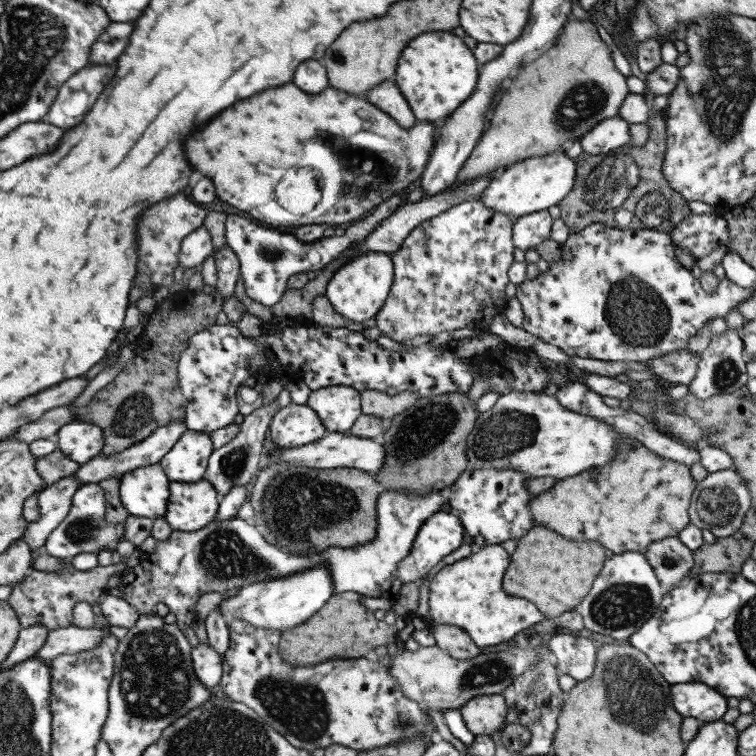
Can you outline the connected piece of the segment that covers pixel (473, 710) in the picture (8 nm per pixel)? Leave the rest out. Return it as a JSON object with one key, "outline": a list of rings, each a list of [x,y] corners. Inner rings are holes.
{"outline":[[[502,694],[482,695],[464,703],[461,715],[468,730],[475,736],[493,735],[502,730],[507,717],[507,706]]]}

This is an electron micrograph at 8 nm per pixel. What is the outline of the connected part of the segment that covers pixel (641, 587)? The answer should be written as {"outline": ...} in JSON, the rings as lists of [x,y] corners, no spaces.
{"outline":[[[624,552],[620,555],[614,555],[604,562],[604,568],[600,575],[588,591],[583,602],[574,610],[583,617],[585,628],[597,632],[606,640],[628,640],[631,634],[634,634],[646,622],[654,616],[654,612],[663,600],[664,587],[659,583],[652,566],[648,564],[648,559],[640,552]]]}

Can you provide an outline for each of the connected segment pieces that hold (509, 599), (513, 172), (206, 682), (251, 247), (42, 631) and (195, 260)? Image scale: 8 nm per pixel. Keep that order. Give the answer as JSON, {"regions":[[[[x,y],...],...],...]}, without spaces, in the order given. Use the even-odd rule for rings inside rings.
{"regions":[[[[498,544],[482,547],[476,554],[444,566],[429,586],[431,620],[434,624],[462,628],[481,649],[508,642],[519,632],[542,622],[546,618],[532,602],[510,596],[501,587],[508,566],[510,555]]],[[[564,151],[527,158],[509,165],[499,172],[484,188],[478,200],[486,207],[512,218],[520,218],[557,206],[574,188],[576,163]]],[[[206,643],[197,644],[191,652],[194,673],[198,681],[208,688],[221,682],[223,676],[223,657]]],[[[408,190],[394,194],[392,198],[378,204],[369,214],[352,222],[343,236],[322,237],[312,242],[298,240],[292,233],[281,232],[273,227],[258,226],[239,215],[227,215],[225,238],[228,246],[238,257],[246,296],[264,304],[264,306],[275,305],[287,289],[286,282],[290,275],[299,272],[318,272],[323,266],[338,258],[342,251],[351,248],[357,240],[366,238],[383,220],[400,209],[400,206],[404,204]]],[[[35,624],[28,628],[21,628],[19,632],[18,640],[8,656],[10,664],[4,664],[2,668],[8,670],[8,668],[26,660],[27,658],[34,657],[42,648],[42,645],[48,638],[49,628],[45,624]]],[[[202,225],[195,228],[182,240],[179,265],[184,268],[200,268],[201,264],[214,253],[209,228]]]]}

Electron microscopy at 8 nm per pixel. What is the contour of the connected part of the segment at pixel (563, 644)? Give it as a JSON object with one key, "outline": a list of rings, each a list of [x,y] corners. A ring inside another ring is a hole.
{"outline":[[[557,634],[547,645],[556,655],[560,674],[571,676],[578,682],[587,680],[594,673],[597,645],[591,638]]]}

